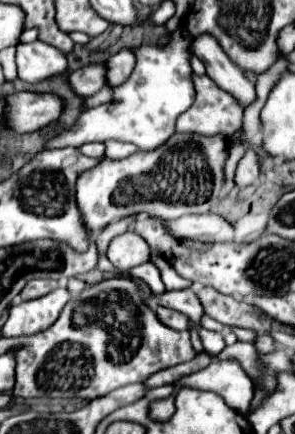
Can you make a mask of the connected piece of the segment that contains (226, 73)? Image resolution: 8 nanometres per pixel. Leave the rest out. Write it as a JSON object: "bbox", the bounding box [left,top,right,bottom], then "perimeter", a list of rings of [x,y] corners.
{"bbox":[193,33,255,105],"perimeter":[[[203,33],[197,35],[193,39],[193,55],[197,55],[203,65],[207,67],[207,75],[225,91],[233,93],[237,99],[241,99],[241,103],[251,105],[255,101],[255,85],[249,83],[239,67],[225,55],[225,51],[221,51],[221,45],[217,45],[217,41],[213,39],[213,35]]]}

